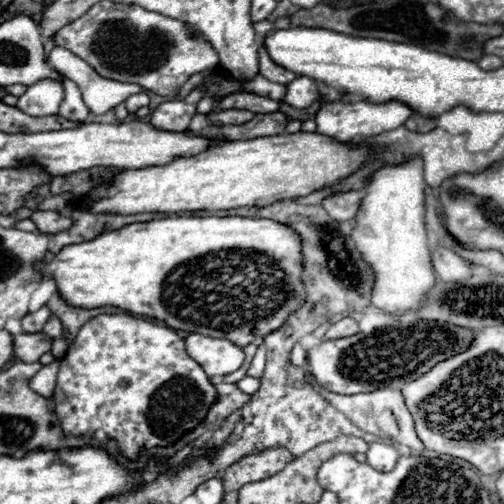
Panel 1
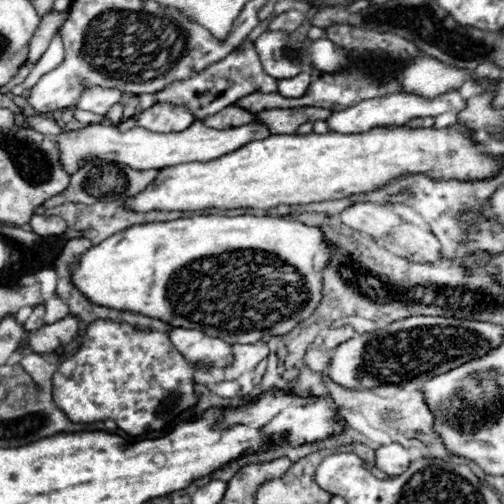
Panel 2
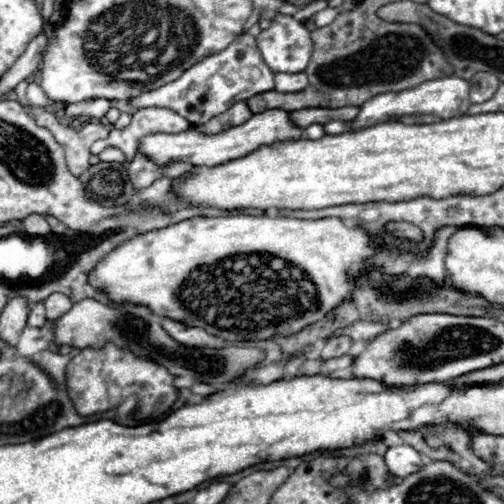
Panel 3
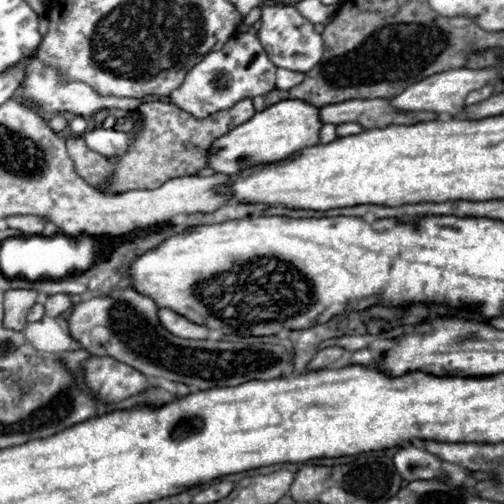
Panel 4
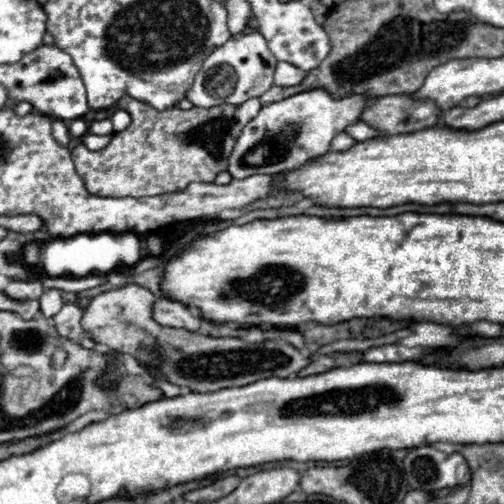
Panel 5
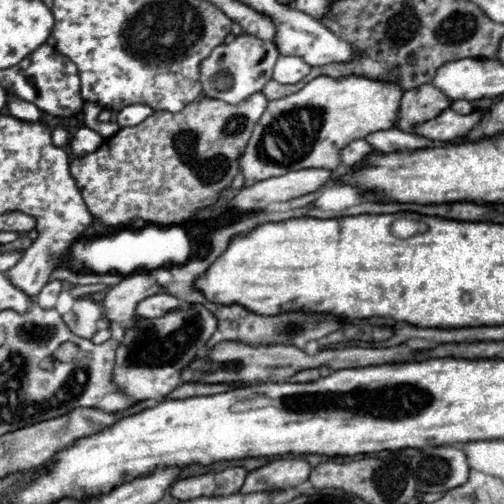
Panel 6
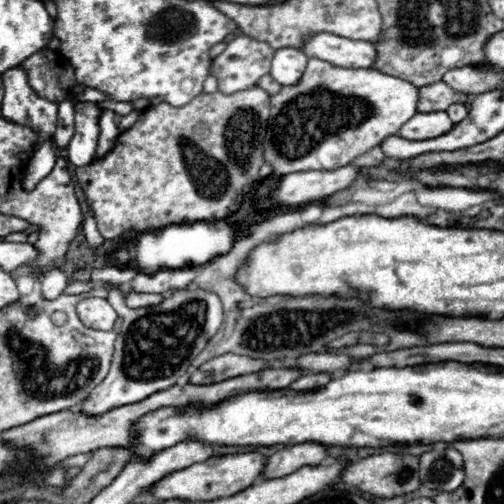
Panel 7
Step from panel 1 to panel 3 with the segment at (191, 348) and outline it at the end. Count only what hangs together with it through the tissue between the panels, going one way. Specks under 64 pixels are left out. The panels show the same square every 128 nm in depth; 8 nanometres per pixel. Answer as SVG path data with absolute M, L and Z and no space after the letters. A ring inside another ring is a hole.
M164 318L162 320L162 328L174 338L178 340L180 344L186 344L186 346L212 346L212 348L222 348L224 346L224 340L218 338L218 336L212 336L208 334L206 330L202 328L194 328L194 326L186 326L182 322L176 322L176 320L170 320L170 318Z

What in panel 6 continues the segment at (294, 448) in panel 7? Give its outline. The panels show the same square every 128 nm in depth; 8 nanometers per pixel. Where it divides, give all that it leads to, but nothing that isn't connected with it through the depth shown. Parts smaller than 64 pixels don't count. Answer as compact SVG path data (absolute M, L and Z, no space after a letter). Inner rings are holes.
M276 458L262 468L252 470L240 492L258 492L270 488L300 486L310 476L310 462L304 458Z

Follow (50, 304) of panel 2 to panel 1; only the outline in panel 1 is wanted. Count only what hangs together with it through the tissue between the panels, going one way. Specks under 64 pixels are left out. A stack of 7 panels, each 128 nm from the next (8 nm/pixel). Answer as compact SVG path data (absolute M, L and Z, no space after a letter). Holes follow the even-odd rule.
M52 314L52 318L46 322L44 332L48 336L52 336L52 338L62 338L62 322L60 322L60 318L56 314Z

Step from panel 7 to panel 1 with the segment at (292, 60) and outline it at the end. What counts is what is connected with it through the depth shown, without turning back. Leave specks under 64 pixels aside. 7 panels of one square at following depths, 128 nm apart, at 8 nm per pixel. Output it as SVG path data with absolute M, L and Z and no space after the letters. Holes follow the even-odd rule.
M298 76L286 86L284 102L294 108L308 108L314 100L318 100L320 88L318 84L308 76Z

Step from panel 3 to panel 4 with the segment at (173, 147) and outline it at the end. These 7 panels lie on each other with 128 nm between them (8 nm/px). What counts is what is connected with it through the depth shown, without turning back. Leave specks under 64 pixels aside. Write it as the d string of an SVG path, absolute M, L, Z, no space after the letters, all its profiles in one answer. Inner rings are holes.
M282 100L262 112L256 112L252 120L240 124L232 132L224 134L212 146L208 166L220 174L240 174L252 166L272 164L290 158L292 154L320 144L320 108L304 100Z

